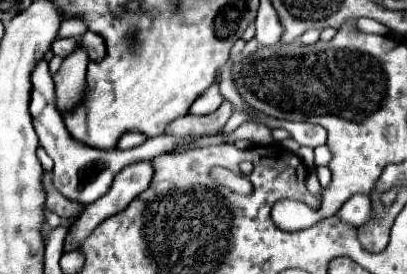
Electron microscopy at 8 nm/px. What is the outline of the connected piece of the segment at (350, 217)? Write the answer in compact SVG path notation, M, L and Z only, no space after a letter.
M354 195L350 197L350 201L346 201L340 209L338 209L338 217L342 217L342 221L360 227L370 219L370 197L368 195Z

